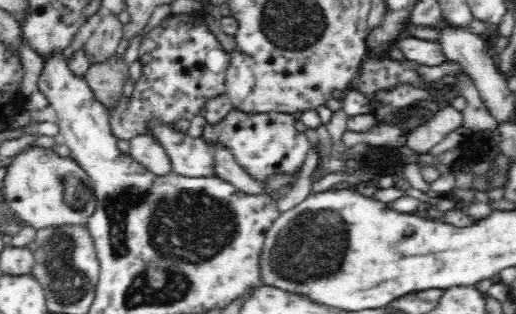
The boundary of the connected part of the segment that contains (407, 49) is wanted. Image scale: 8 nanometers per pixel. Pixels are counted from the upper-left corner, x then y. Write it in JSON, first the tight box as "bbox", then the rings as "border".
{"bbox":[395,36,448,66],"border":[[[414,36],[397,38],[395,47],[401,49],[405,59],[423,66],[441,66],[448,59],[437,42],[420,40]]]}

